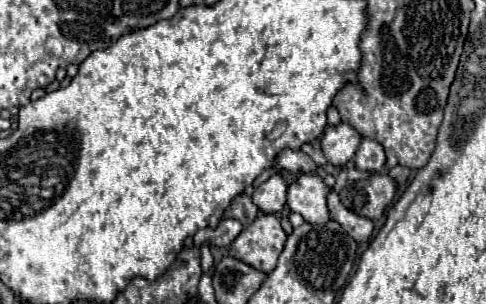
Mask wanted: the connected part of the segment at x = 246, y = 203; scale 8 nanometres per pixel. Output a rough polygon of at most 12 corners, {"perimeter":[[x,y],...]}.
{"perimeter":[[247,193],[237,195],[223,219],[253,223],[259,207]]}

